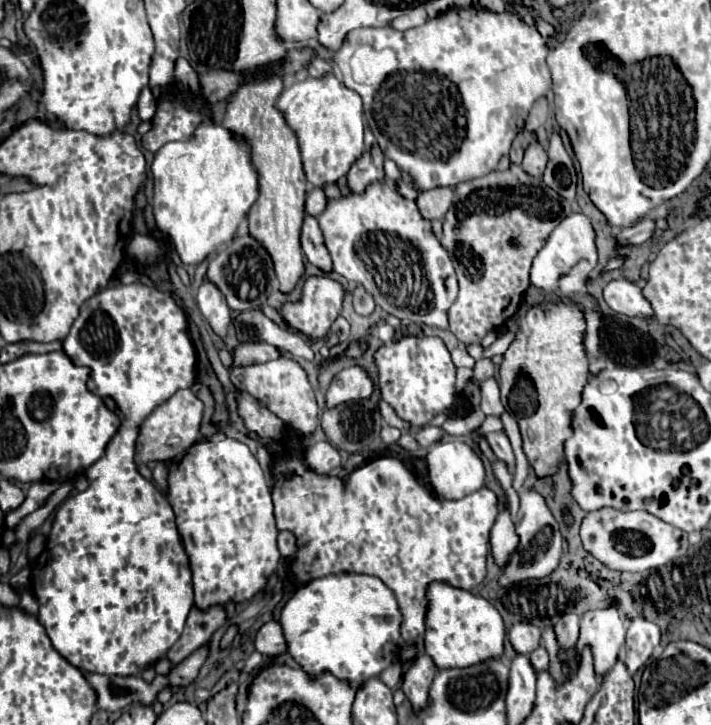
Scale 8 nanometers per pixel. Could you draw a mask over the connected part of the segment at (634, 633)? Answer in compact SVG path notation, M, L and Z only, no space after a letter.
M633 619L625 639L625 665L629 673L635 673L649 657L653 647L661 641L661 629L647 619Z

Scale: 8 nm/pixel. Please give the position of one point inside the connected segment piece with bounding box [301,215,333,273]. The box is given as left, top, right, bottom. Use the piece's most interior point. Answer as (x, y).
(311, 237)

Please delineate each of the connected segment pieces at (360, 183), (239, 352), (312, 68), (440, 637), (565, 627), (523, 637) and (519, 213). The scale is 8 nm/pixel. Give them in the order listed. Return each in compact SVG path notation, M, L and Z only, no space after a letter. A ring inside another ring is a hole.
M373 145L373 151L365 151L349 169L349 187L353 193L363 193L367 185L371 185L375 179L383 179L383 151L379 145Z
M243 343L243 345L237 345L235 349L235 365L265 363L281 355L283 353L277 347L271 347L269 343Z
M313 59L307 69L309 69L311 77L323 77L327 73L333 73L333 67L327 61L323 61L323 59Z
M439 581L427 587L425 653L435 661L439 669L471 667L485 659L499 657L503 653L503 641L503 619L487 599Z
M569 615L569 619L559 619L555 623L555 635L559 651L567 651L575 647L575 641L579 637L579 617Z
M515 623L509 631L509 641L519 655L529 655L541 645L541 629L531 623Z
M511 165L507 171L491 171L491 175L483 175L479 179L469 179L467 183L459 183L455 187L453 205L443 217L443 235L441 243L449 251L457 279L459 279L459 295L455 303L449 307L449 331L465 345L481 343L481 339L501 327L507 319L511 319L521 299L529 287L529 269L533 257L543 249L551 231L571 213L571 205L559 193L551 191L539 177L527 175L519 165ZM511 239L517 241L517 247L511 245Z

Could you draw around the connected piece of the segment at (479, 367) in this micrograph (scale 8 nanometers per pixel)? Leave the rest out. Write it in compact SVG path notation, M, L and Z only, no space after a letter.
M483 357L483 359L479 359L477 363L475 363L475 373L473 373L473 381L475 383L479 383L479 381L483 381L483 379L487 379L487 377L493 377L495 375L495 363L491 361L491 359L487 359L487 357Z

